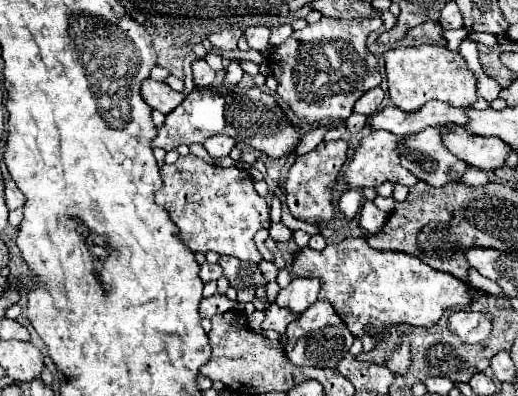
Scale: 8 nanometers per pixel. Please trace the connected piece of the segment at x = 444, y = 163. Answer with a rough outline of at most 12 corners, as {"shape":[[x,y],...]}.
{"shape":[[438,128],[402,144],[402,166],[434,188],[470,168],[442,144]]}

